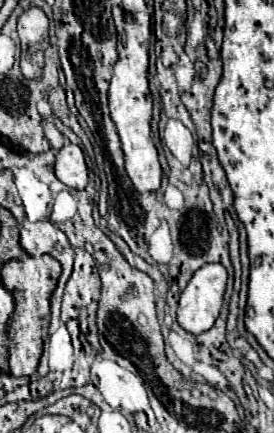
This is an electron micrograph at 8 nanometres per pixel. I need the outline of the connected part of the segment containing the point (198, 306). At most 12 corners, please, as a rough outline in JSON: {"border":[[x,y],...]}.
{"border":[[204,264],[178,302],[178,322],[210,330],[226,292],[226,268]]}

